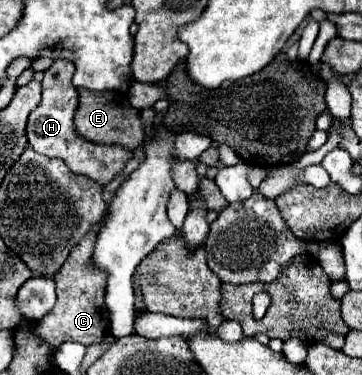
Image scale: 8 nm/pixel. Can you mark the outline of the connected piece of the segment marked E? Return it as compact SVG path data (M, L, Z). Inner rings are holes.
M80 88L80 106L76 112L78 134L96 144L120 144L128 150L144 142L144 122L136 108L130 108L128 96L122 92L90 92Z

